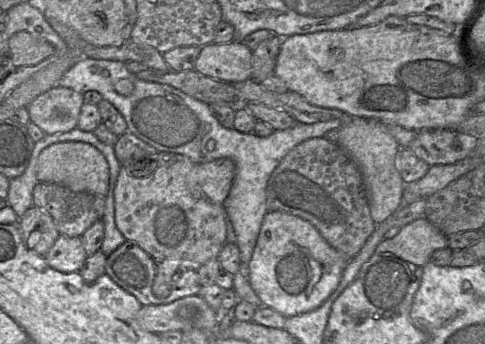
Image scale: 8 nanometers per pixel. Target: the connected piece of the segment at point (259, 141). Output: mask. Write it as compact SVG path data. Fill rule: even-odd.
M90 57L80 58L57 83L58 86L73 89L80 93L88 91L97 91L102 98L110 102L124 117L127 123L127 132L130 132L154 147L158 152L171 152L182 154L196 163L211 162L220 158L230 158L234 161L236 172L235 177L226 200L223 205L228 215L227 225L227 242L237 242L242 260L243 275L250 275L250 261L257 246L262 222L264 216L269 211L267 206L267 184L274 169L278 166L286 154L299 143L315 137L323 137L333 129L338 129L342 126L340 119L330 121L320 121L316 123L306 124L297 121L292 127L275 130L267 137L261 137L252 133L244 133L236 128L227 128L223 126L213 113L210 105L195 99L186 93L172 86L157 82L148 82L138 79L135 74L130 72L126 64L121 61L94 59ZM92 66L97 66L109 72L109 76L104 76L102 73L92 73ZM120 79L129 79L134 84L134 91L129 96L123 96L116 92L114 82Z

